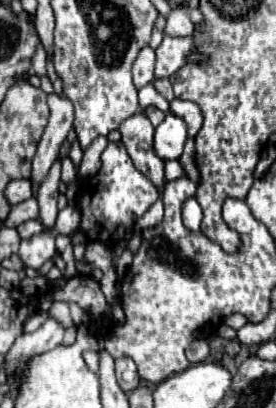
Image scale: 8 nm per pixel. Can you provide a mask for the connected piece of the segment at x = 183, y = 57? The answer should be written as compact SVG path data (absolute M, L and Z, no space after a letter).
M165 35L163 43L157 47L155 77L169 77L187 63L205 63L207 55L199 49L193 35L189 37L169 37Z

